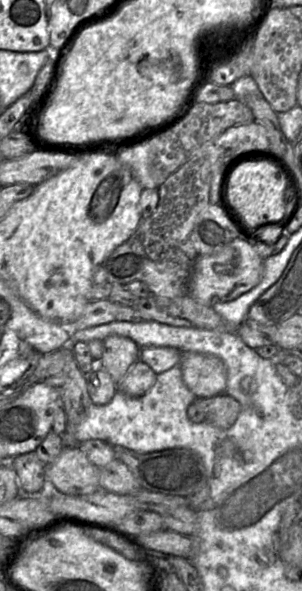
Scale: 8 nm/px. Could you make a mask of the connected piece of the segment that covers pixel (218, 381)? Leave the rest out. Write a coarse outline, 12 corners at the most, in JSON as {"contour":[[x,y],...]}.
{"contour":[[182,352],[182,379],[197,399],[225,393],[216,357]]}

